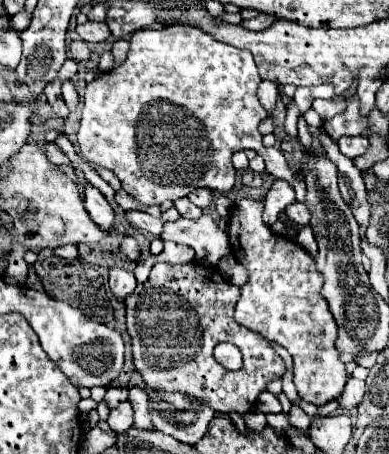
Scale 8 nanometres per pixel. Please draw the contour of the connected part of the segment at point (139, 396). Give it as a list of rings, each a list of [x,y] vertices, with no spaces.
[[[134,385],[130,387],[130,393],[128,393],[128,401],[132,403],[134,411],[136,411],[136,427],[144,427],[144,429],[152,429],[152,423],[148,421],[148,395],[142,387]]]

